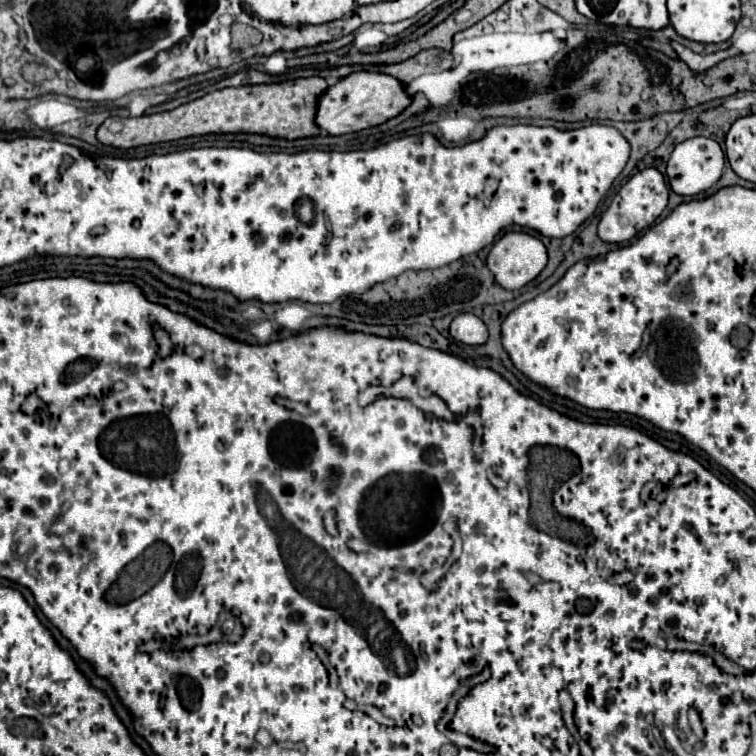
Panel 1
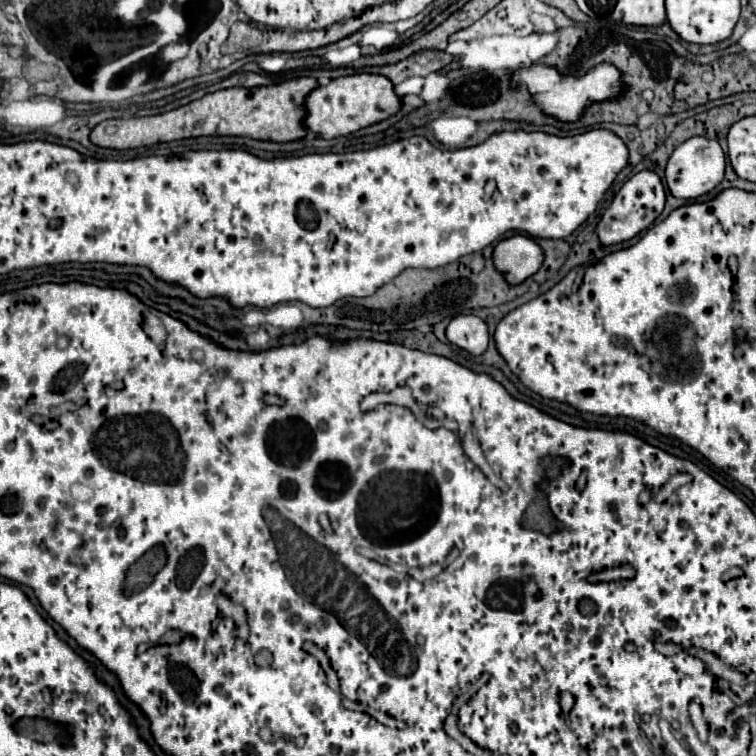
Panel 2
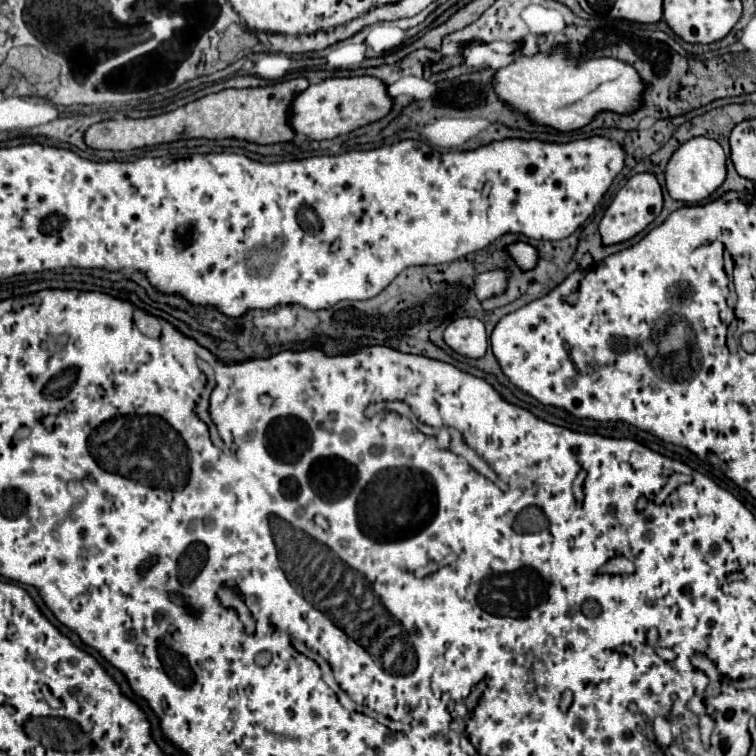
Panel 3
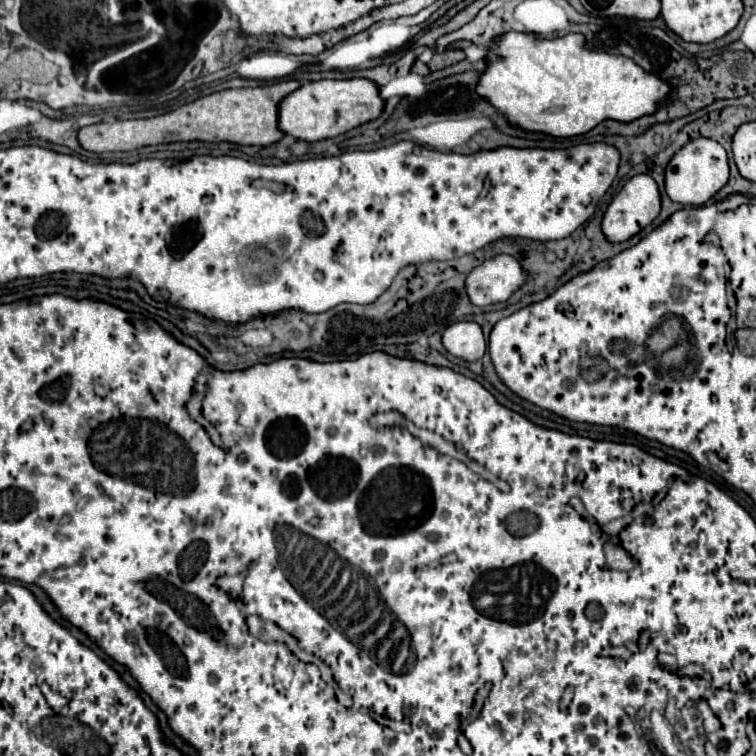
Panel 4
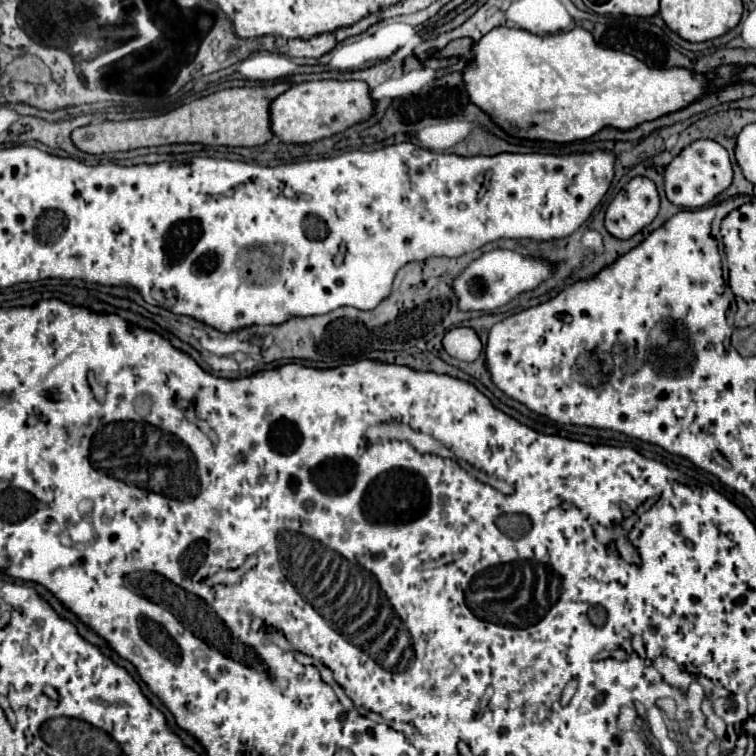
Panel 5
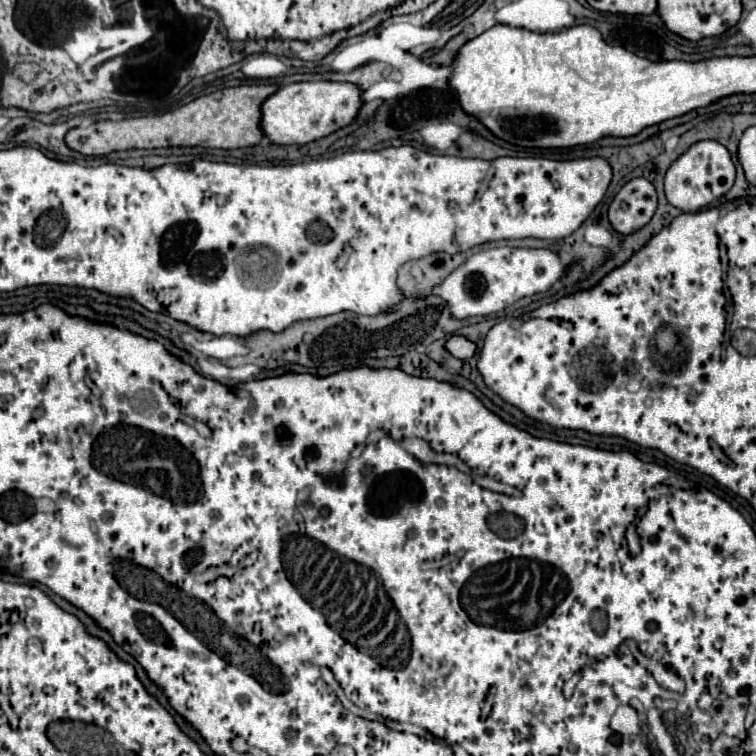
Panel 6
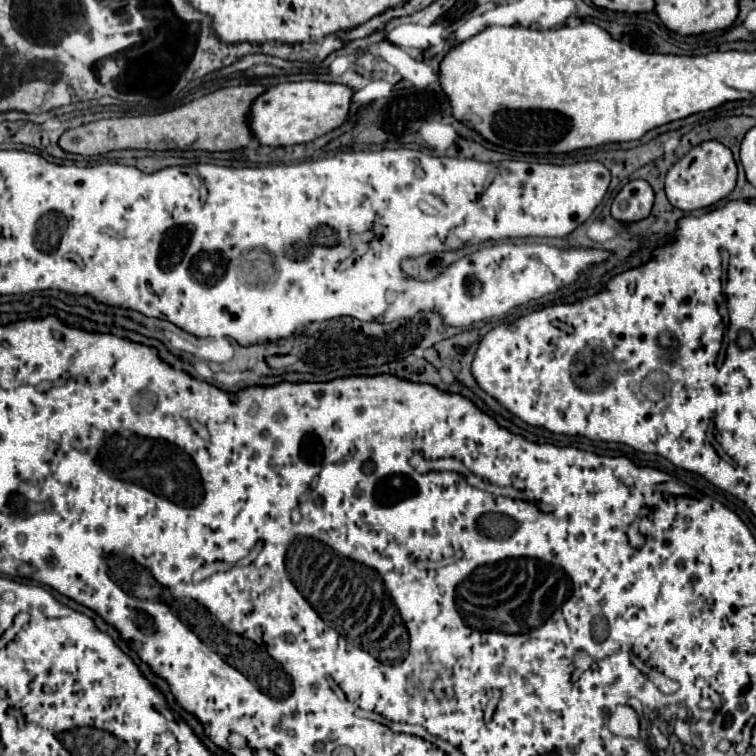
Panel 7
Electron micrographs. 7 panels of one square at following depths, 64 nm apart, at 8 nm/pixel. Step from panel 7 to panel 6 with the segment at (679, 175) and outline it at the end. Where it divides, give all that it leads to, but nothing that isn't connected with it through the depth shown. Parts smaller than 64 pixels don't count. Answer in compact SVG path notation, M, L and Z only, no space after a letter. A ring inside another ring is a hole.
M702 140L702 142L696 142L668 168L664 178L664 190L672 206L680 208L682 212L698 212L710 202L724 196L732 188L734 178L736 178L736 168L732 164L730 152L720 142Z

